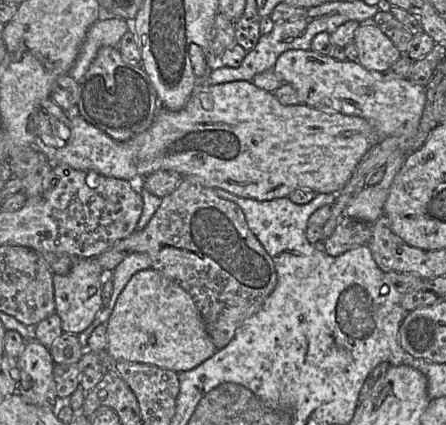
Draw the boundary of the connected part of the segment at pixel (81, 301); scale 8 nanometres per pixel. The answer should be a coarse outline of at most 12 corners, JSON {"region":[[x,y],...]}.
{"region":[[96,257],[54,274],[64,332],[80,334],[103,308]]}

